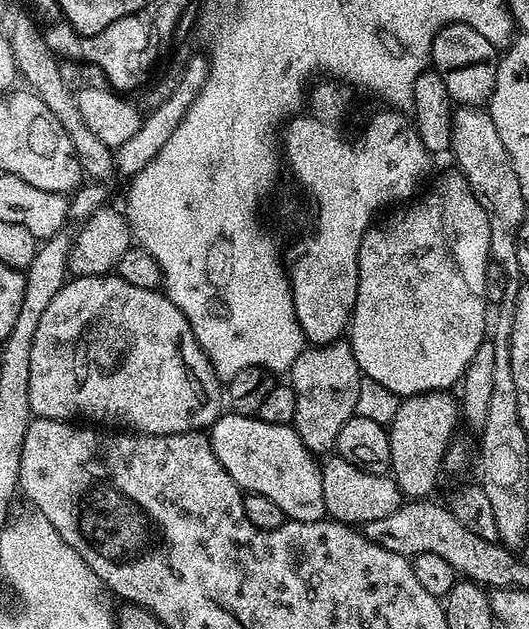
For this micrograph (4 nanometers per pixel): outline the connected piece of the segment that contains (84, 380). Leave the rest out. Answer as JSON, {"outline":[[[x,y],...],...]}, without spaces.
{"outline":[[[99,276],[97,278],[75,277],[67,281],[61,292],[48,304],[48,312],[40,316],[40,324],[36,328],[36,336],[32,340],[32,376],[28,380],[28,396],[30,397],[30,413],[39,418],[57,418],[59,420],[82,420],[78,418],[103,418],[106,422],[123,422],[123,427],[143,434],[188,434],[202,432],[218,421],[224,410],[224,386],[220,375],[214,371],[210,358],[202,351],[202,343],[194,329],[190,327],[190,319],[178,307],[172,297],[165,298],[158,290],[136,288],[128,280],[117,276]]]}

